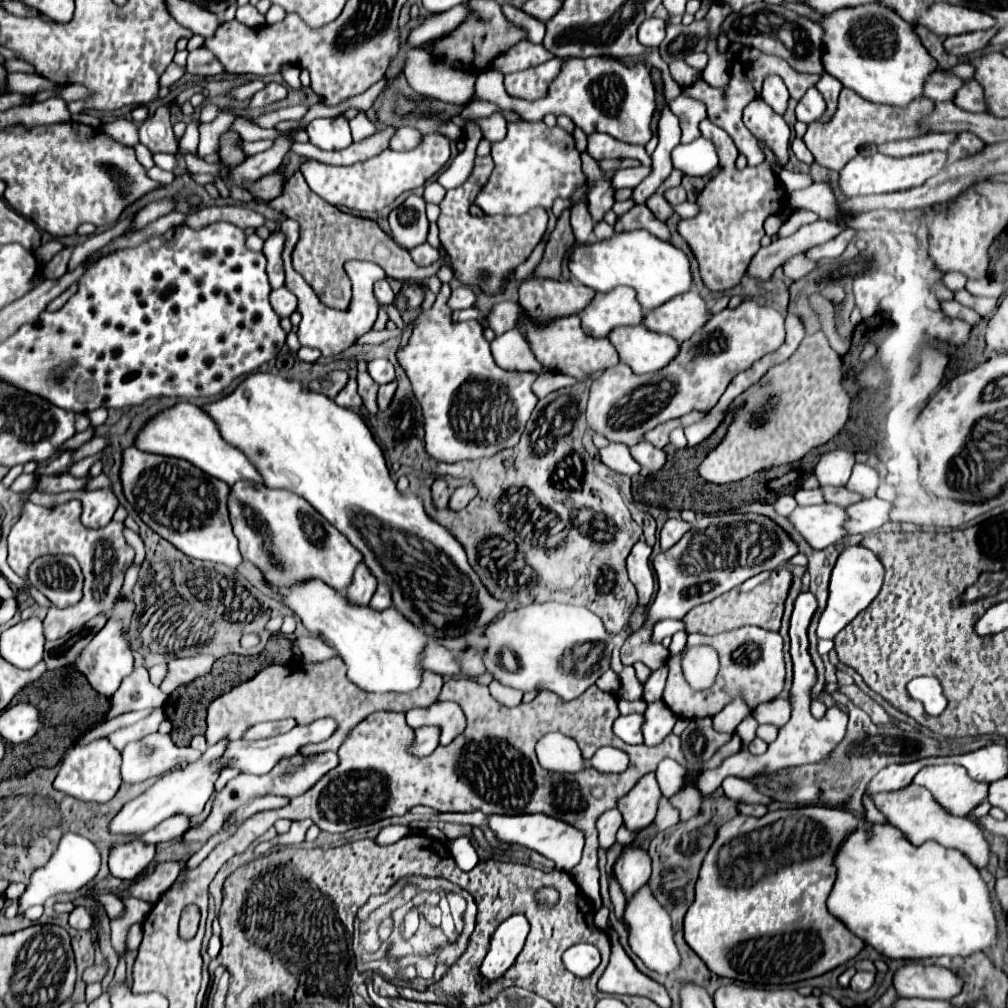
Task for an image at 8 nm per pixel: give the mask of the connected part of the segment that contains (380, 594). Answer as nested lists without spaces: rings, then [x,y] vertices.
[[[378,583],[378,589],[370,601],[370,607],[382,611],[382,609],[388,609],[392,605],[392,599],[390,599],[390,589],[386,587],[386,583]]]

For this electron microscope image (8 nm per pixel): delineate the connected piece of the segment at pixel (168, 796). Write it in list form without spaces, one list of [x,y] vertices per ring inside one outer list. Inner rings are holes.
[[[220,739],[216,745],[208,747],[198,761],[186,765],[184,769],[176,769],[176,771],[170,771],[164,777],[160,777],[152,789],[148,789],[144,795],[132,799],[130,803],[126,803],[126,807],[122,807],[120,815],[110,823],[110,831],[112,833],[130,833],[134,837],[140,837],[142,833],[150,831],[150,827],[156,827],[160,821],[164,821],[176,813],[200,815],[204,805],[208,803],[208,799],[214,793],[214,781],[218,779],[218,775],[224,769],[230,767],[228,763],[220,761],[224,757],[226,747],[228,747],[228,739]]]

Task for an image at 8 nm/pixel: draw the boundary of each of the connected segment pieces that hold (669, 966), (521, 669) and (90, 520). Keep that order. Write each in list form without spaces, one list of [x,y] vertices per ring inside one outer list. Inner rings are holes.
[[[648,883],[638,889],[630,899],[626,899],[626,909],[624,909],[624,923],[628,925],[628,943],[630,949],[644,961],[644,965],[652,971],[658,973],[670,973],[680,965],[680,955],[678,947],[674,943],[674,931],[670,925],[670,915],[666,909],[656,901],[652,895]]]
[[[538,603],[538,605],[528,605],[528,607],[518,607],[514,611],[506,611],[502,617],[498,617],[496,621],[492,621],[486,631],[484,631],[486,639],[488,639],[488,647],[486,647],[486,657],[484,657],[484,665],[486,671],[496,677],[502,685],[520,689],[520,691],[532,691],[532,689],[548,689],[556,695],[560,695],[562,699],[570,701],[580,697],[590,685],[594,685],[598,681],[598,677],[610,669],[610,653],[612,653],[612,639],[608,635],[608,631],[602,625],[602,619],[598,615],[594,615],[592,611],[588,611],[586,607],[574,607],[574,605],[562,605],[562,603]],[[502,649],[510,649],[516,657],[516,671],[508,671],[504,669],[504,665],[500,663],[500,651]],[[566,651],[576,651],[578,661],[574,665],[570,665],[568,669],[564,667],[564,653]]]
[[[108,487],[96,491],[76,491],[74,497],[82,501],[82,523],[90,529],[106,527],[112,521],[112,515],[118,507],[118,499]]]

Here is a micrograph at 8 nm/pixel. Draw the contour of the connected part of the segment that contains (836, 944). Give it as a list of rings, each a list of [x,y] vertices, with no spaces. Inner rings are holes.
[[[830,807],[778,809],[768,811],[764,817],[748,817],[740,813],[730,823],[724,823],[702,863],[696,883],[696,899],[684,919],[688,945],[712,973],[746,985],[754,985],[756,981],[788,985],[824,975],[854,959],[862,951],[864,941],[828,913],[826,899],[834,885],[832,857],[846,835],[858,827],[862,827],[862,819]]]

